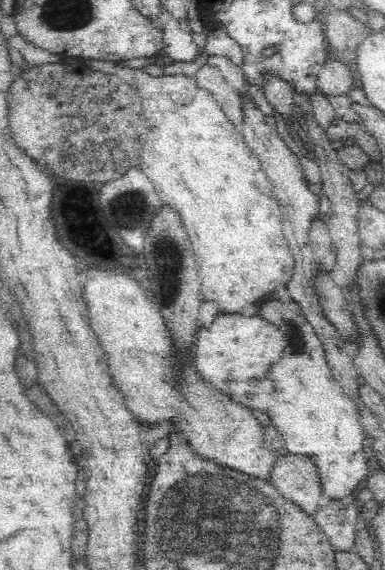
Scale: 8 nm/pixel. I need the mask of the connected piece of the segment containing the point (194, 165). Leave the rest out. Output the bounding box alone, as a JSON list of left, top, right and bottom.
[117,67,294,314]

